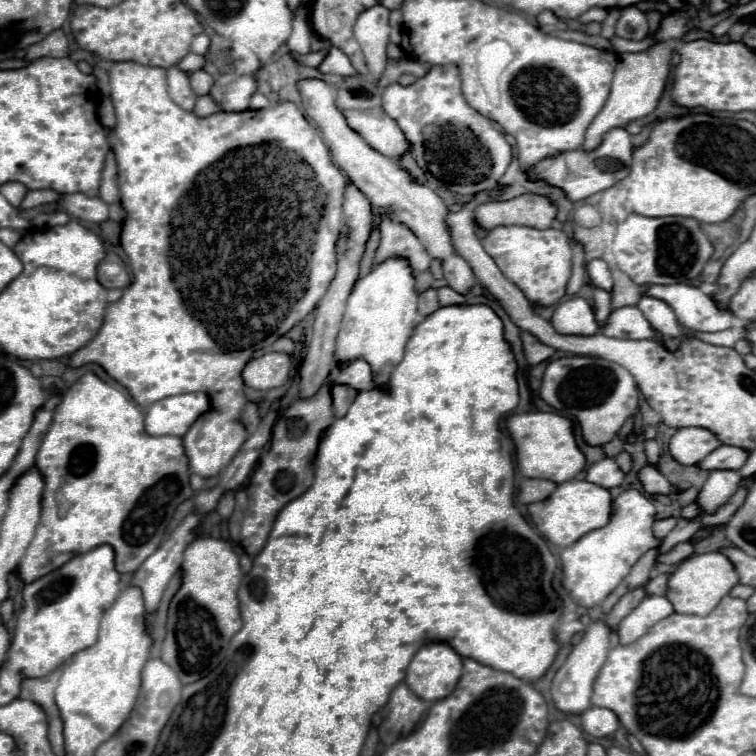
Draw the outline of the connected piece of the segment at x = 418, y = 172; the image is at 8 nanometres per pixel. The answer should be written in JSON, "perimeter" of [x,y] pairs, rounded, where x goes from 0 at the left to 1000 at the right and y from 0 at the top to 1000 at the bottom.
{"perimeter":[[[534,202],[526,213],[529,213],[532,224],[537,224],[542,229],[542,234],[553,234],[553,239],[558,239],[558,245],[563,245],[563,231],[558,229],[558,224],[553,224],[553,218],[548,218],[545,202]]]}

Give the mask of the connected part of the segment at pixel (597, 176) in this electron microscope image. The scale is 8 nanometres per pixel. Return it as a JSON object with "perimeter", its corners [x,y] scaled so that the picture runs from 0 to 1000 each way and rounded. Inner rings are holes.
{"perimeter":[[[810,171],[807,176],[802,176],[802,181],[796,181],[796,192],[791,192],[791,197],[786,197],[786,200],[759,197],[759,200],[720,208],[704,224],[698,224],[696,231],[701,239],[720,239],[730,247],[743,250],[754,266],[772,266],[804,247],[810,247],[820,237],[825,237],[833,226],[833,216],[836,216],[833,176],[828,171]]]}

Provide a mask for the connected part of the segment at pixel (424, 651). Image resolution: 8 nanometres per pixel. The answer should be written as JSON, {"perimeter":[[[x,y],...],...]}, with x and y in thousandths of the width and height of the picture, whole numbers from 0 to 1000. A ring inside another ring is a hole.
{"perimeter":[[[590,851],[561,853],[537,885],[537,906],[561,927],[593,922],[611,890],[611,869]]]}

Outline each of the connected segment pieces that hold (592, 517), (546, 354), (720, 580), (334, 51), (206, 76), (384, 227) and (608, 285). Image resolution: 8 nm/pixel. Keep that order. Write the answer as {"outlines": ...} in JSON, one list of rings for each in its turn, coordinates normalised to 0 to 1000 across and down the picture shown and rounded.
{"outlines":[[[[749,636],[735,644],[735,649],[714,665],[706,665],[698,671],[698,679],[712,697],[712,702],[733,721],[738,724],[751,724],[775,705],[799,697],[807,689],[807,676],[810,676],[810,660],[802,647],[794,642],[778,639],[778,636]]],[[[690,440],[690,459],[693,459],[696,478],[698,478],[701,483],[712,483],[714,478],[728,475],[728,470],[733,467],[730,459],[714,456],[714,451],[712,451],[709,446],[704,446],[701,440]]],[[[944,729],[931,734],[915,734],[902,742],[884,766],[881,792],[892,800],[892,808],[899,813],[937,813],[950,795],[963,787],[963,782],[976,771],[974,755],[960,734]]],[[[437,62],[434,73],[423,83],[421,94],[429,99],[458,99],[460,97],[460,75],[447,62]]],[[[262,91],[262,94],[251,97],[251,110],[254,110],[254,118],[259,126],[272,126],[272,123],[278,123],[278,118],[283,112],[283,102],[278,97],[272,97],[270,91]]],[[[503,282],[503,324],[495,337],[495,348],[511,345],[511,340],[537,340],[548,361],[561,361],[569,353],[569,337],[561,324],[537,303],[537,298],[526,298],[516,282]]],[[[783,343],[775,348],[775,358],[778,358],[778,369],[783,377],[796,380],[802,385],[810,382],[810,364],[804,351],[796,343]]]]}

